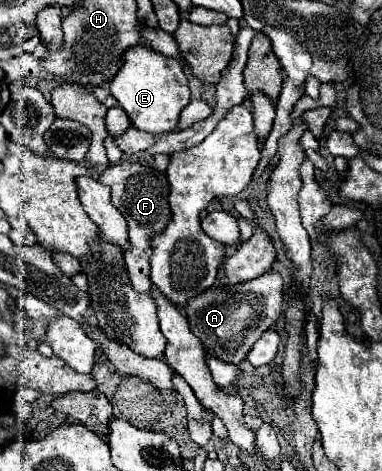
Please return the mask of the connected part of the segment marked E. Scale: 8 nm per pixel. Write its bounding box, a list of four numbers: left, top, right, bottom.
[110,47,190,135]

